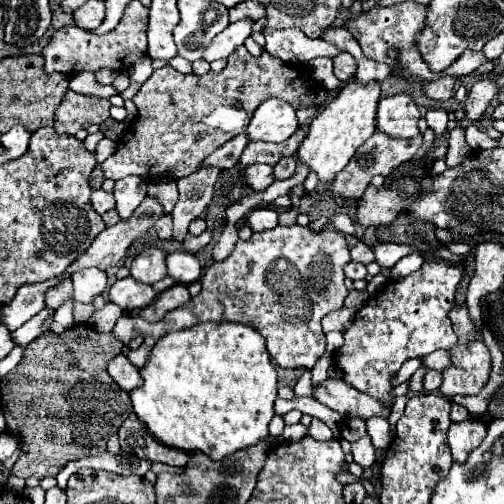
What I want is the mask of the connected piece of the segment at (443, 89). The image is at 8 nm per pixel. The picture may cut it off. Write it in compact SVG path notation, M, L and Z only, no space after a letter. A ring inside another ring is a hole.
M442 78L442 80L434 80L434 82L426 82L424 92L434 100L448 100L454 94L452 92L454 84L456 84L456 78Z

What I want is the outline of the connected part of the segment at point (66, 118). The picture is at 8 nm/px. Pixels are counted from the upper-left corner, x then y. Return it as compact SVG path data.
M68 90L62 104L56 108L54 130L58 134L76 134L90 124L102 124L110 114L110 102L94 96L84 96Z

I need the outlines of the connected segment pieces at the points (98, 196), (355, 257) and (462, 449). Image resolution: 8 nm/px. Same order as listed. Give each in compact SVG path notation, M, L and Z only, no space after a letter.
M96 188L96 190L92 192L92 206L94 206L96 212L100 212L100 214L112 210L112 208L116 206L114 194L112 194L112 192L106 192L104 188Z
M358 242L352 250L350 250L350 256L352 256L352 262L360 262L360 264L370 264L374 262L374 252L368 244L364 242Z
M466 420L462 424L452 424L448 430L448 446L452 450L452 458L458 464L464 464L472 450L480 446L486 436L486 426L480 420Z

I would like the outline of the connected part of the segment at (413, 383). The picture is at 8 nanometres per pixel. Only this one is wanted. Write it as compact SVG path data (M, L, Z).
M420 368L420 370L416 370L416 374L412 374L412 378L410 378L410 392L420 394L424 390L424 374L426 374L426 368Z

